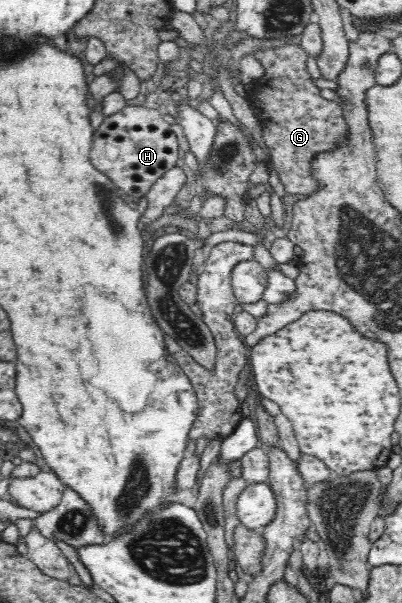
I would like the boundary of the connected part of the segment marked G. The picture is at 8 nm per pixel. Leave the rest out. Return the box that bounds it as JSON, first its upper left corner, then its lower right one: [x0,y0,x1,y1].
[249,44,348,195]

